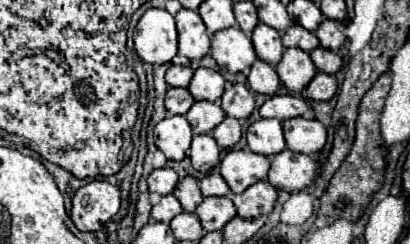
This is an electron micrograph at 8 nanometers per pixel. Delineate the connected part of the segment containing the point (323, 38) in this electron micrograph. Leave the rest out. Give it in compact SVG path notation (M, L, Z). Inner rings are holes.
M324 19L320 23L320 27L316 29L316 37L320 39L320 45L330 49L330 51L338 51L344 41L346 41L346 35L344 35L344 23L342 21L332 21L332 19Z

